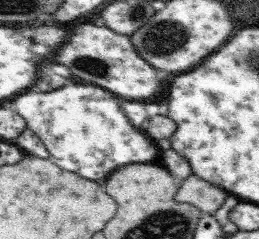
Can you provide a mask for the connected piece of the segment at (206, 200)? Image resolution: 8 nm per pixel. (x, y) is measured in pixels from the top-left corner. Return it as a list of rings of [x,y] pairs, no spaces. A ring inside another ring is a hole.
[[[195,176],[185,178],[175,194],[175,202],[187,202],[205,214],[213,214],[223,204],[225,198],[227,194],[221,188],[209,182],[203,182]]]

